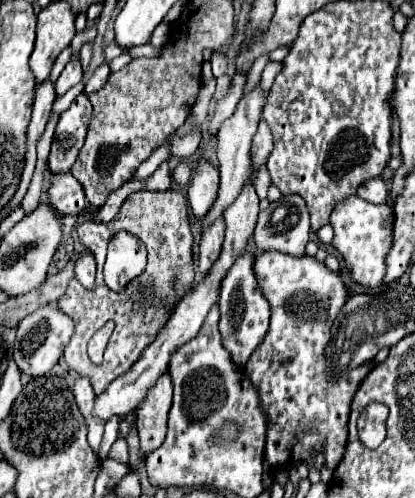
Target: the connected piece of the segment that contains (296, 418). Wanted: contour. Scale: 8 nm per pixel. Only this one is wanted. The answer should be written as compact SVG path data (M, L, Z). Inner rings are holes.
M278 251L256 255L254 273L270 303L270 329L250 355L244 373L258 391L268 417L266 459L272 467L296 465L310 461L310 451L316 447L324 455L330 471L334 471L346 449L352 397L374 367L374 363L364 363L340 381L326 375L324 347L330 341L330 327L348 299L342 277L314 257L292 257ZM282 449L288 451L288 461L280 461Z

